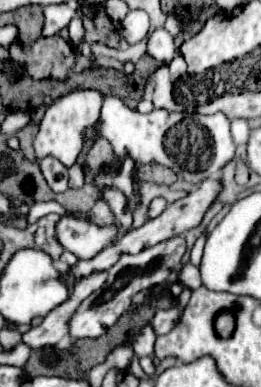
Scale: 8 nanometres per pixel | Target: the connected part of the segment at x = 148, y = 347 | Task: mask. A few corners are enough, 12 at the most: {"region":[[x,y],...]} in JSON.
{"region":[[152,325],[138,333],[132,343],[136,357],[154,353],[154,333]]}

